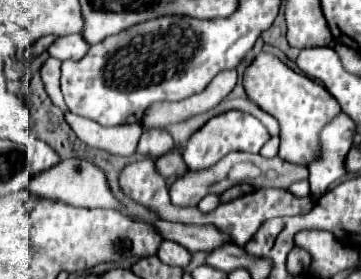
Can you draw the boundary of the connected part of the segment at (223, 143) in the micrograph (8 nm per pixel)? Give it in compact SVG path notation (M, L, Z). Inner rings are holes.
M245 114L245 124L215 126L215 132L205 132L201 140L187 142L183 160L189 170L207 170L229 152L257 154L267 140L267 128L255 116Z

